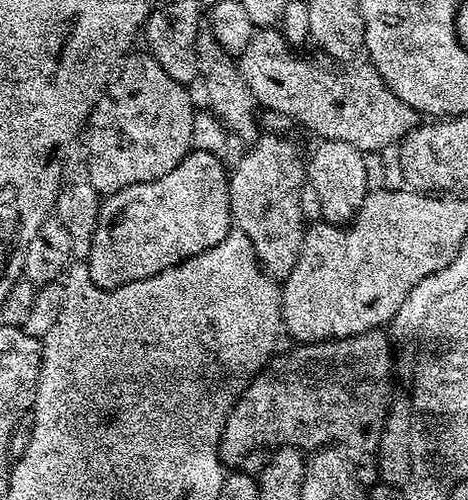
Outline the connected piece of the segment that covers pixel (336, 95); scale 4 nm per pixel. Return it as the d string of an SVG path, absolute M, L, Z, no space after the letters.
M277 27L273 28L260 28L252 34L252 42L248 44L247 49L243 50L236 59L238 61L238 69L240 74L244 74L244 82L248 82L248 87L252 89L252 94L256 98L256 102L263 109L266 108L270 114L274 116L289 116L292 118L295 125L303 124L310 132L315 132L315 137L323 140L335 140L336 142L352 142L361 152L373 154L373 152L382 152L385 148L393 149L395 145L401 142L402 139L408 135L414 128L417 128L420 123L419 113L414 111L412 106L408 106L408 102L404 102L391 90L388 82L375 70L373 64L363 62L359 68L350 68L347 72L329 72L326 68L321 68L318 64L313 64L310 60L305 60L301 56L297 47L291 46L288 41L282 37L281 31Z

